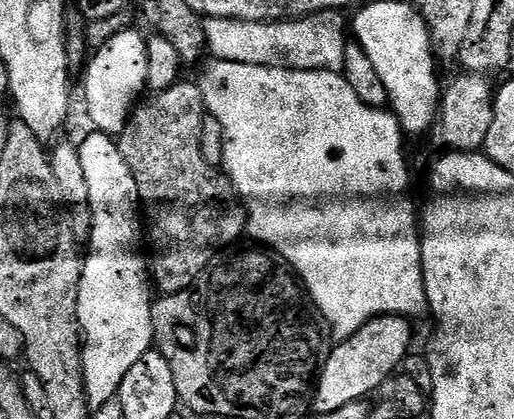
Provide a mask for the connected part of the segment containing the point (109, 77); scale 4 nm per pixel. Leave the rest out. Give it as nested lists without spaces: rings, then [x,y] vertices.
[[[127,29],[116,33],[104,46],[97,48],[85,64],[86,115],[90,118],[89,126],[111,137],[121,135],[126,128],[126,122],[130,119],[131,111],[143,98],[142,91],[147,90],[148,39],[146,35],[142,36],[140,32],[134,30]]]

